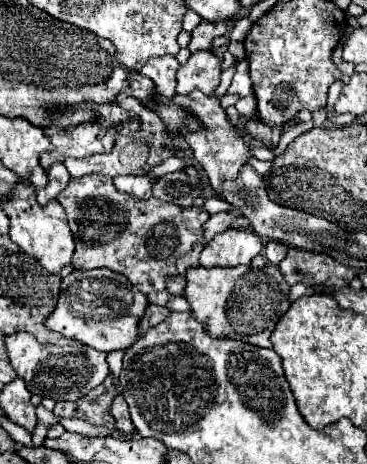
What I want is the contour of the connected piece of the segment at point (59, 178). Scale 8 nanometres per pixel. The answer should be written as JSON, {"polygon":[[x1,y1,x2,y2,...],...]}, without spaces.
{"polygon":[[53,164,47,172,49,172,49,184,43,190,37,190,37,200,41,202,41,206,47,206,47,202,57,200,59,198,57,194,61,194,71,180,71,176,63,164]]}

